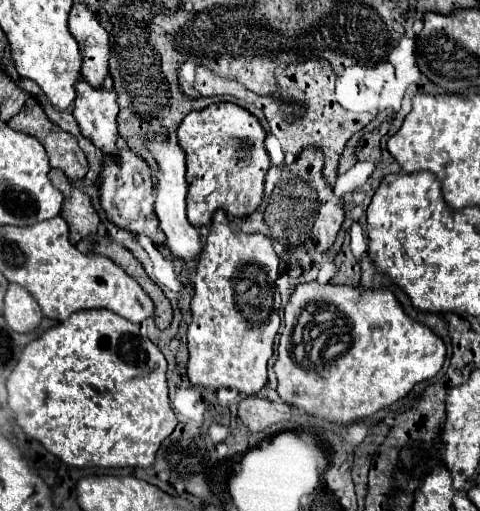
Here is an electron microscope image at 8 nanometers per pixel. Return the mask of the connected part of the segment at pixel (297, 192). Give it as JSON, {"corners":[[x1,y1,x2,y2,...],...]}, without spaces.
{"corners":[[318,147,304,149,292,165,270,167,264,179,264,197,262,197,260,207,248,217,244,217,240,223,240,229,244,229,246,233,264,233,266,237,272,239,276,253,280,257,282,269,300,269,304,265,314,263,324,251,330,249,330,245,334,243,342,227,344,201,334,195,330,183,322,175,322,169,324,169,324,153]]}

